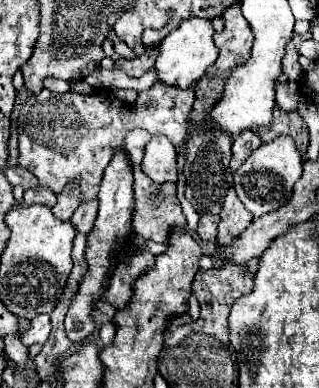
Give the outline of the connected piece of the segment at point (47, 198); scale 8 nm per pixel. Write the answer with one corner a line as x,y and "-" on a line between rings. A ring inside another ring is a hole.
39,186
39,188
35,188
35,190
25,190
25,196
23,196
23,200
21,200
17,206
23,208
23,206
41,204
41,206
49,206
49,208
53,208
55,202
57,202
57,196
55,196
49,188

